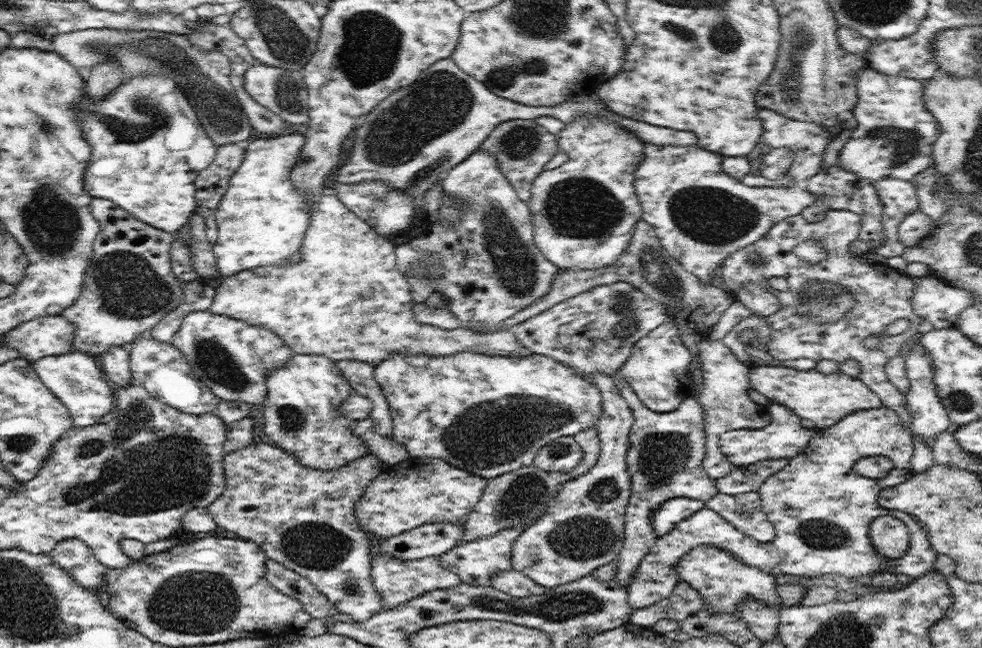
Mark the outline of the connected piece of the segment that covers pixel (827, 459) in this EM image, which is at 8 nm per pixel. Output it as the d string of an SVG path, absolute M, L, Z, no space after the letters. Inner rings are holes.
M884 405L880 408L851 412L828 429L816 430L808 446L800 454L791 458L781 471L767 478L760 490L757 490L761 498L763 512L774 525L776 533L774 540L758 542L745 532L740 532L734 524L726 522L716 512L705 507L686 517L686 520L681 520L670 532L657 537L650 552L640 561L633 581L627 588L628 602L633 608L648 608L655 602L670 596L675 591L677 583L680 582L679 578L674 576L675 566L682 556L701 544L709 544L721 548L723 551L731 552L735 559L740 559L743 563L755 566L762 572L767 572L775 577L780 574L819 577L823 574L836 573L863 580L868 579L874 573L882 572L882 570L894 571L896 574L907 574L914 578L926 576L927 572L935 569L938 552L929 541L925 525L914 520L914 517L906 512L878 506L879 494L882 490L898 486L914 475L911 465L913 450L913 433L910 429L903 427L897 412ZM872 455L886 457L893 462L892 470L886 476L871 479L859 475L854 470L857 460ZM888 515L899 518L909 528L910 533L911 547L904 556L894 560L879 556L869 539L870 523L878 517Z

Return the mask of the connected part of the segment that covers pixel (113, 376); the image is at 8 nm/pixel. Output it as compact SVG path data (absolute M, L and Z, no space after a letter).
M112 347L102 354L103 376L110 381L113 388L132 384L132 374L128 347Z

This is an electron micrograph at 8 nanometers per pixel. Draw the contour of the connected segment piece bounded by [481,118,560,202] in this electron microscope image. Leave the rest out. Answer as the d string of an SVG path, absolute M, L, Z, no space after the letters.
M516 118L498 124L481 144L481 148L494 156L500 172L508 179L518 196L523 201L528 202L532 196L532 183L542 171L546 170L546 164L554 158L560 149L557 144L557 137L555 134L550 134L535 119Z

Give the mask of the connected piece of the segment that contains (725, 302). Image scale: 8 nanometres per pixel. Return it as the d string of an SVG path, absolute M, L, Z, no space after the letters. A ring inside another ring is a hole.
M640 219L636 225L635 232L633 233L630 244L626 248L625 252L622 252L620 259L612 266L606 266L606 268L600 268L600 270L580 270L580 271L559 271L552 281L550 293L543 299L535 302L530 307L525 308L507 318L500 324L493 327L482 326L482 323L472 324L468 322L468 328L474 331L492 330L499 331L504 329L513 329L514 326L519 325L521 322L536 316L548 310L552 306L556 306L560 302L567 299L572 299L574 296L582 292L592 290L592 288L600 285L609 285L618 281L626 281L633 284L640 292L642 292L650 300L656 300L656 302L662 304L664 308L672 312L673 308L677 308L678 311L670 315L671 320L676 320L676 324L682 328L679 330L680 336L692 336L690 340L686 340L686 346L694 357L690 364L690 373L695 388L701 387L702 381L702 369L700 369L699 362L699 344L700 338L704 338L708 332L706 330L712 329L721 314L724 313L736 300L734 294L727 289L722 289L718 284L706 284L700 279L694 277L694 274L686 272L678 260L674 260L660 244L660 239L654 232L654 227L651 224L645 222L644 219ZM695 310L702 310L702 314L697 314ZM696 338L696 340L694 340Z

